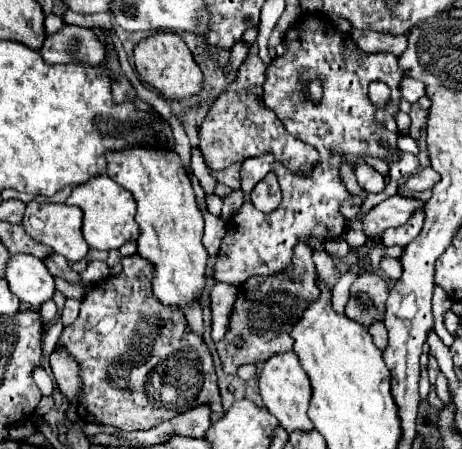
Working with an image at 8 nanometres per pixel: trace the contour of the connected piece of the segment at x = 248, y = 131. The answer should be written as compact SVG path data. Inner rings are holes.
M250 54L244 64L238 68L236 80L232 84L228 84L228 88L216 98L216 102L212 104L210 112L206 114L204 122L198 128L198 136L200 136L200 150L204 154L206 166L212 172L224 170L230 164L238 162L238 160L246 160L252 156L260 156L266 150L274 154L274 158L278 162L282 162L290 172L310 172L312 166L318 160L318 152L300 142L298 138L290 136L282 122L278 120L278 116L264 108L262 104L262 84L266 80L266 66L260 60L260 56Z

